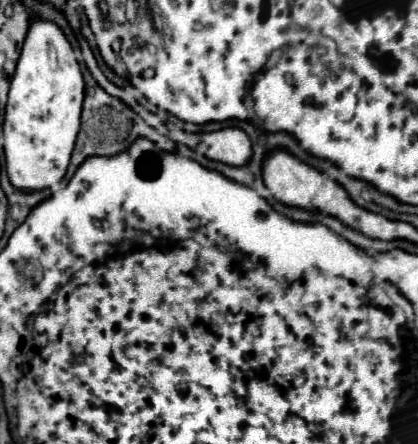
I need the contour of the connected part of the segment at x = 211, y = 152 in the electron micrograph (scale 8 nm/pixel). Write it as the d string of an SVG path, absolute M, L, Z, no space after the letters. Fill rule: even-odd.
M223 128L199 134L193 150L229 166L243 166L251 158L251 140L241 128Z

